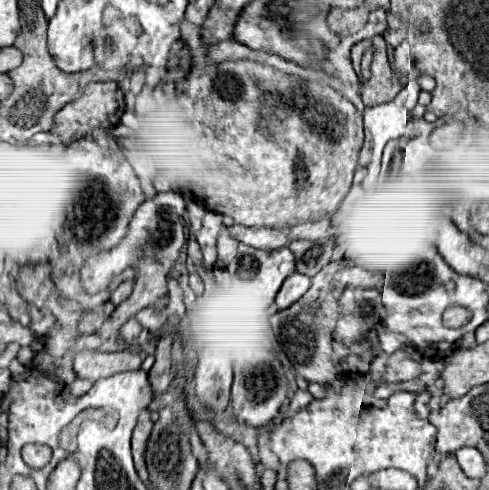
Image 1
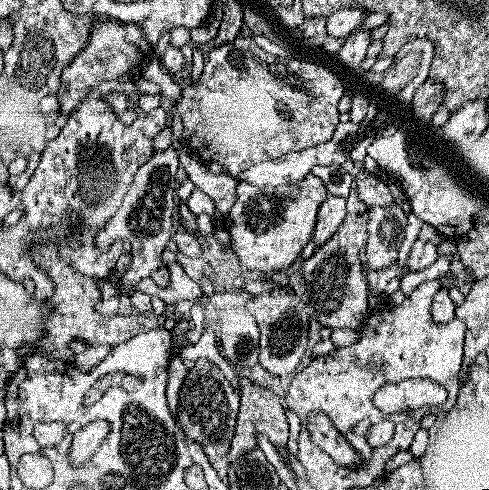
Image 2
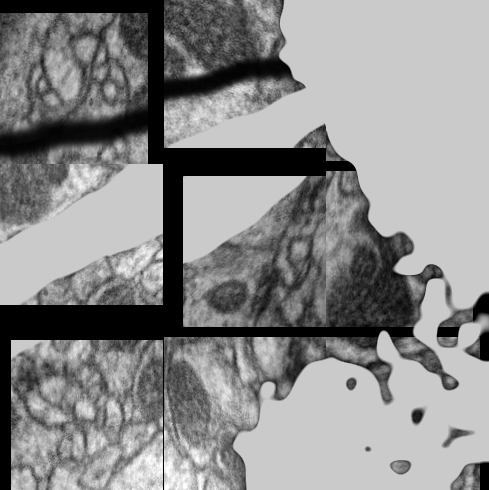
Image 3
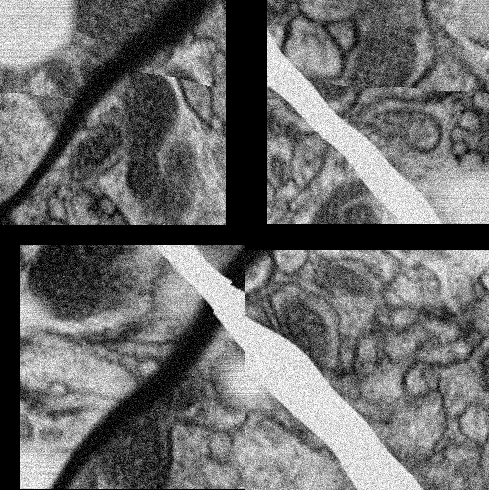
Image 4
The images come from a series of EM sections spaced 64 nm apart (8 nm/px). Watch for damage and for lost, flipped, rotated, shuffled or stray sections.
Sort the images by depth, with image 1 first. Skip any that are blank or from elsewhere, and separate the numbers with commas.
1, 2, 4, 3

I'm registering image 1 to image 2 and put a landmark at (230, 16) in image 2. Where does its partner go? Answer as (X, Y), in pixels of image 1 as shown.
(211, 39)

